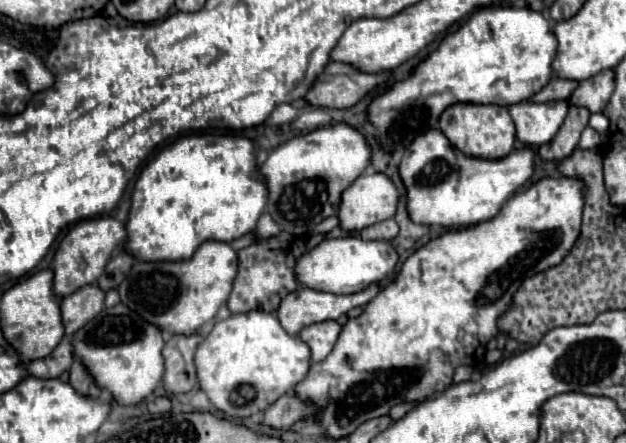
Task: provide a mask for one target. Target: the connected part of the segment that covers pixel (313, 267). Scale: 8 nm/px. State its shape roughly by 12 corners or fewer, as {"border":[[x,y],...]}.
{"border":[[328,238],[298,260],[314,290],[354,294],[384,280],[388,240]]}

